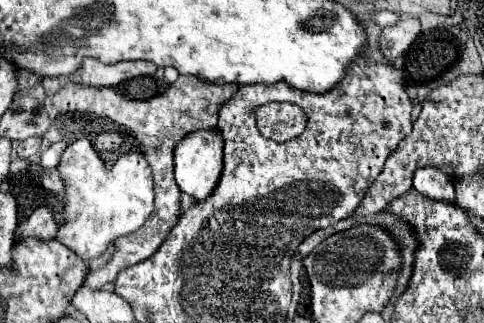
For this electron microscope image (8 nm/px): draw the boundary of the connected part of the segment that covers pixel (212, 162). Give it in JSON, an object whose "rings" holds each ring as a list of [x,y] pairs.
{"rings":[[[196,130],[192,134],[188,134],[188,138],[184,138],[174,152],[174,164],[176,164],[176,184],[180,186],[180,190],[188,196],[192,196],[194,200],[206,200],[222,174],[222,146],[224,140],[220,136],[218,130]]]}

